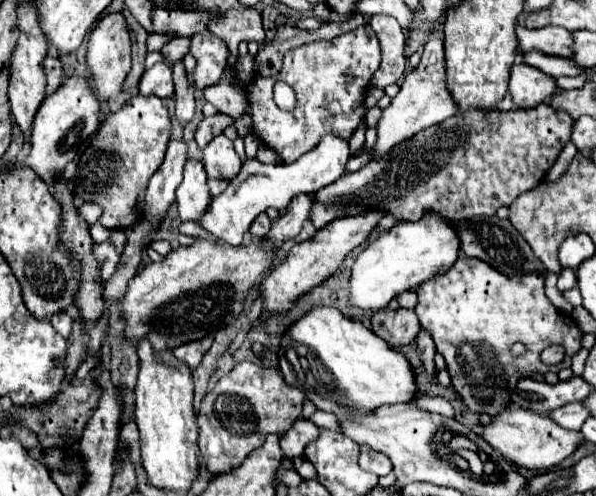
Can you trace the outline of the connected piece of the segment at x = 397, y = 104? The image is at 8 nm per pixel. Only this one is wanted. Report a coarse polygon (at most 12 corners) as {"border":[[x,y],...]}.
{"border":[[442,39],[424,45],[382,111],[370,161],[446,121],[446,87]]}

